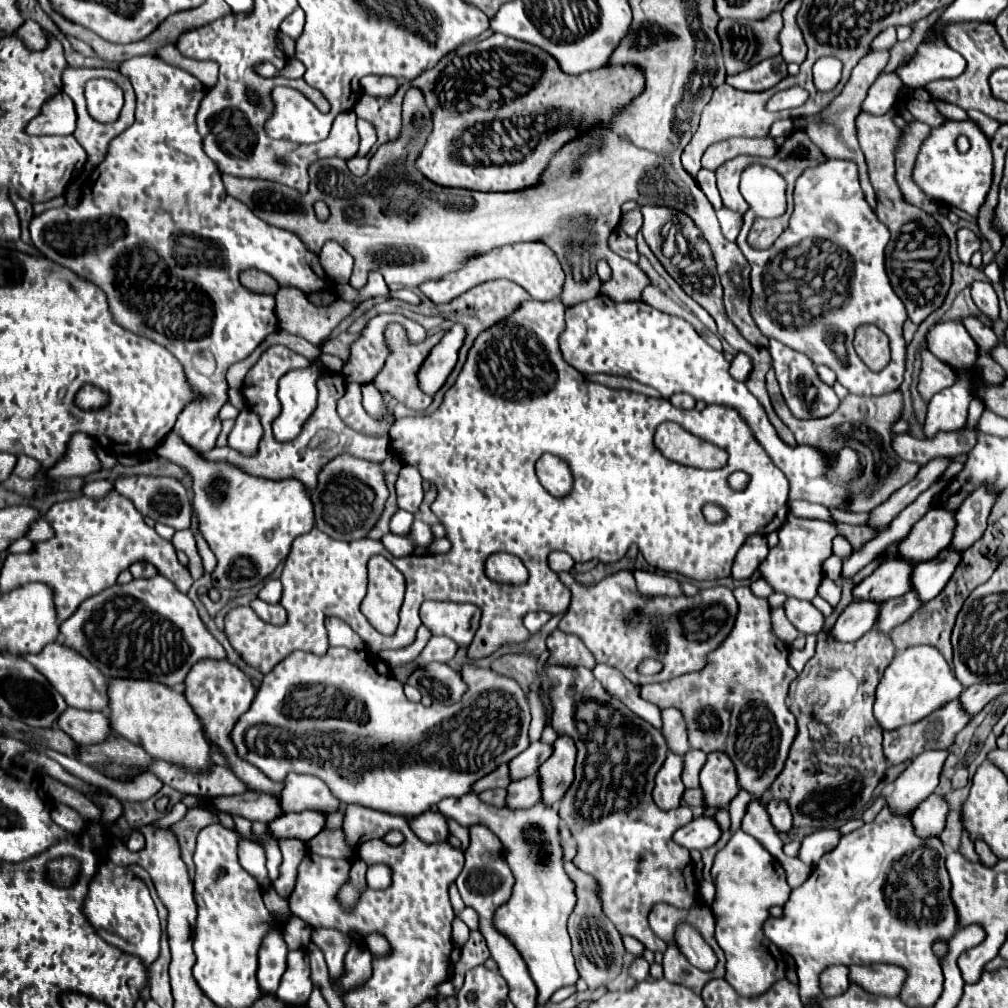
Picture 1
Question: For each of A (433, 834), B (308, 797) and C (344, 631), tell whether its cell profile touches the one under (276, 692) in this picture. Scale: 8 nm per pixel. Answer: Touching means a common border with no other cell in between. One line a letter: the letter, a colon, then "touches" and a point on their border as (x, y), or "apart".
A: touches (420, 814)
B: touches (319, 778)
C: touches (347, 648)

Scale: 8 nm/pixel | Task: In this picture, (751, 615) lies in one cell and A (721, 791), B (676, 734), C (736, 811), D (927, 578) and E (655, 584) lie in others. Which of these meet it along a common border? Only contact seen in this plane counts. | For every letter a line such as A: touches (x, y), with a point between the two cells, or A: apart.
A: touches (731, 762)
B: touches (683, 720)
C: touches (748, 791)
D: apart
E: apart

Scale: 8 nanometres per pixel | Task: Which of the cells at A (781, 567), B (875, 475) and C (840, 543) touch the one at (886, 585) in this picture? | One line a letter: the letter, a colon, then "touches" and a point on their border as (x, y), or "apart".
A: apart
B: apart
C: apart

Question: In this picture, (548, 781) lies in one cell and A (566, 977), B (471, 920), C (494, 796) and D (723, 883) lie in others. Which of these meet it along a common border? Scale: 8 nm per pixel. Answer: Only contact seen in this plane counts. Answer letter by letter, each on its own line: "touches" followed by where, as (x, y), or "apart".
A: touches (547, 805)
B: apart
C: apart
D: apart

